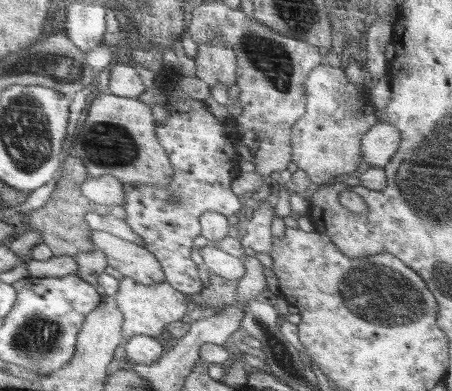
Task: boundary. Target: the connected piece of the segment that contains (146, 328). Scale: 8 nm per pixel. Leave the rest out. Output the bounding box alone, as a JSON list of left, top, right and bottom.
[113,277,188,362]

